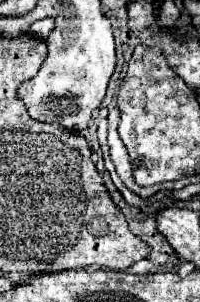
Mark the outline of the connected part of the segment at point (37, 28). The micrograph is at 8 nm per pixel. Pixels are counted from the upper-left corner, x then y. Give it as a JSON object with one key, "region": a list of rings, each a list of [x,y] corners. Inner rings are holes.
{"region":[[[49,17],[41,19],[41,21],[35,21],[31,25],[31,35],[39,37],[39,39],[47,39],[51,31],[53,31],[53,19],[49,19]]]}

